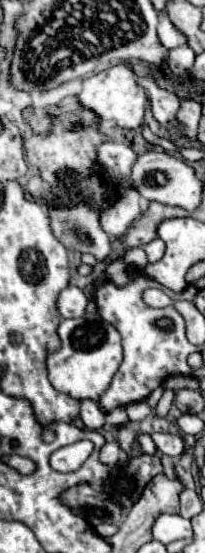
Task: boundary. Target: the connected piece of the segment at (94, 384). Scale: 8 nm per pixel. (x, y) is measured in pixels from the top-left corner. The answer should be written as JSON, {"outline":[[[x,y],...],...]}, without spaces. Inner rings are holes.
{"outline":[[[85,313],[79,319],[63,319],[59,325],[59,337],[61,349],[47,357],[51,385],[77,401],[99,401],[123,361],[119,331],[99,315]]]}

